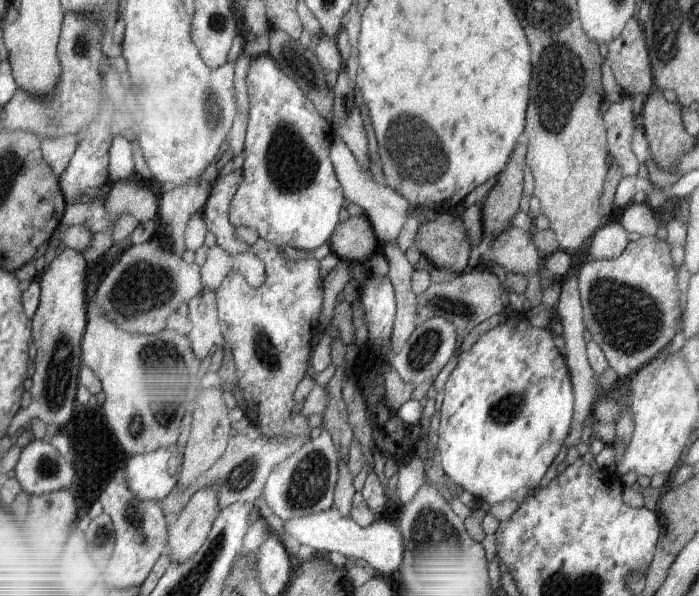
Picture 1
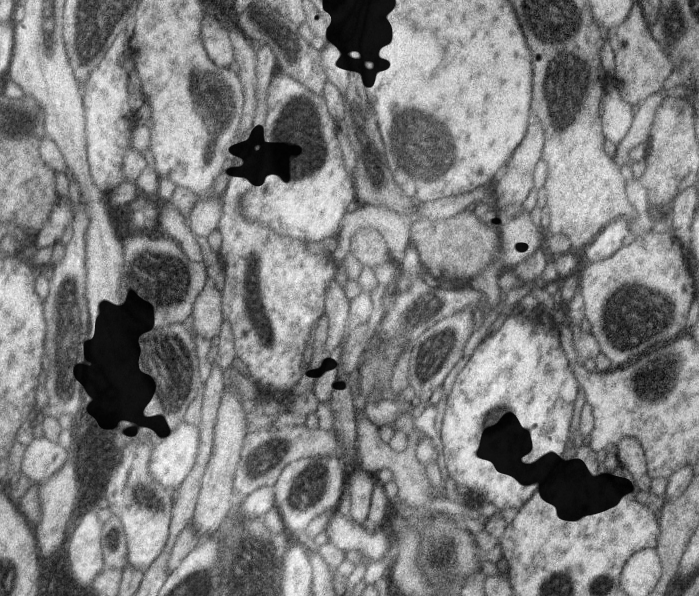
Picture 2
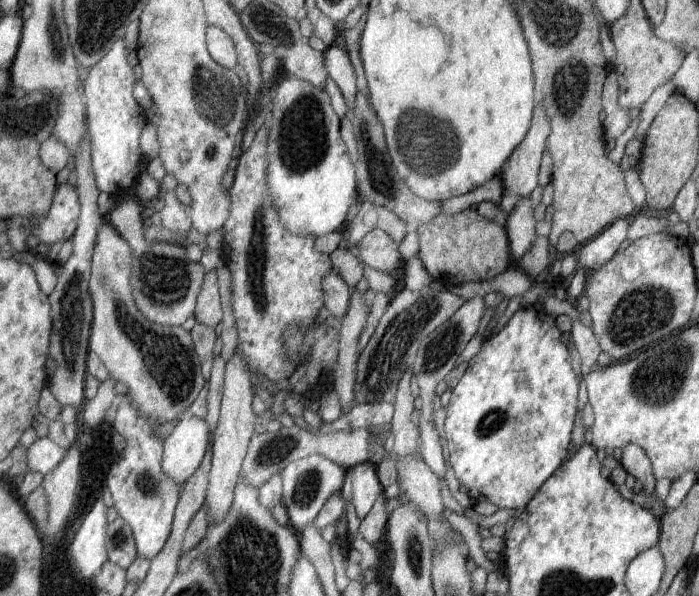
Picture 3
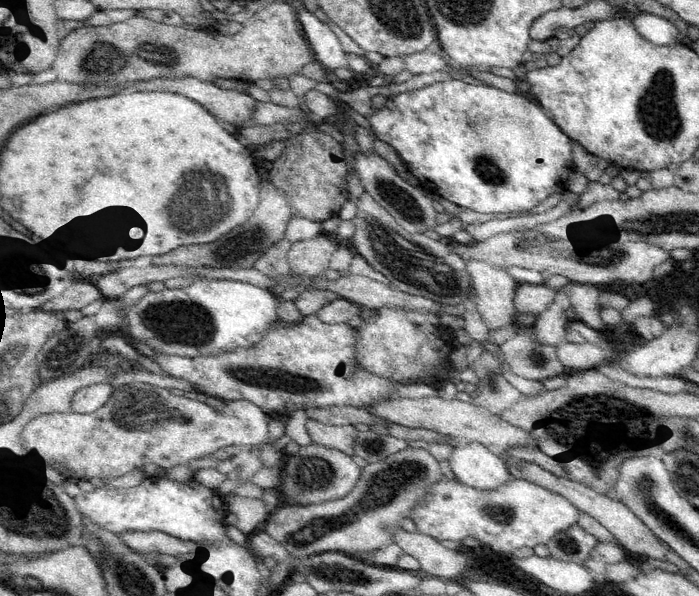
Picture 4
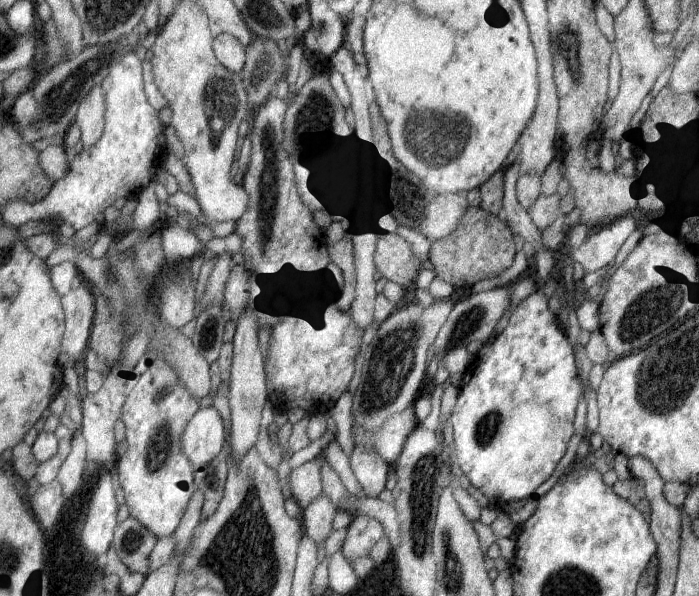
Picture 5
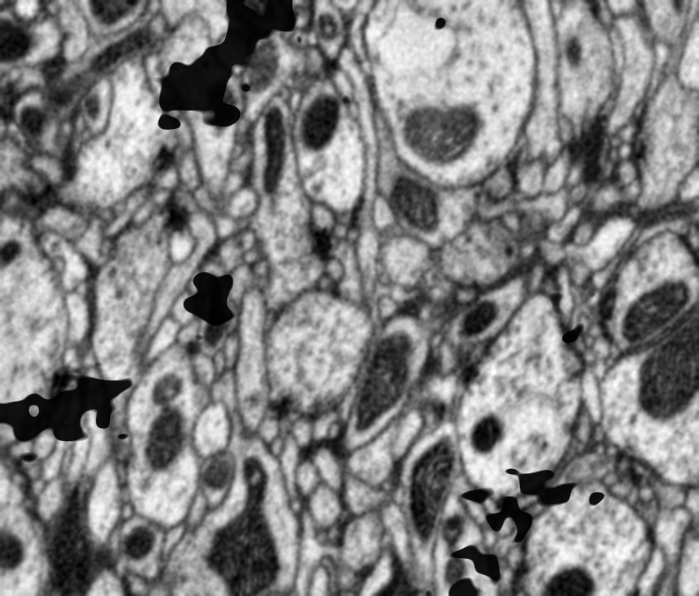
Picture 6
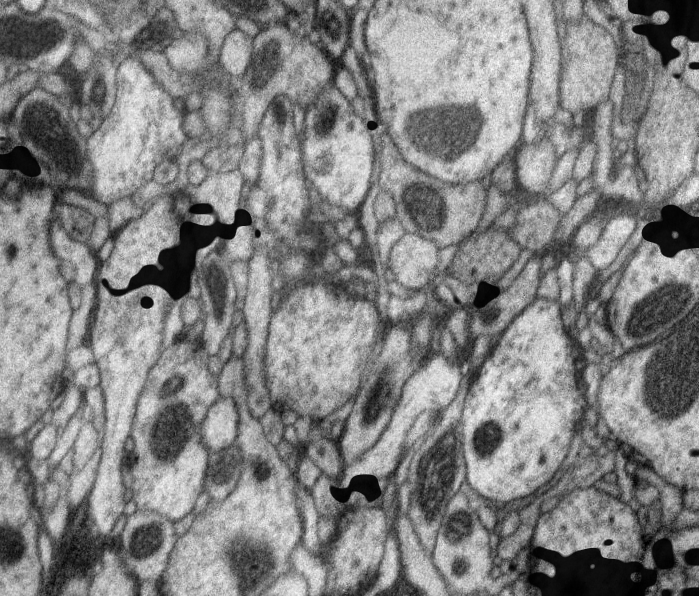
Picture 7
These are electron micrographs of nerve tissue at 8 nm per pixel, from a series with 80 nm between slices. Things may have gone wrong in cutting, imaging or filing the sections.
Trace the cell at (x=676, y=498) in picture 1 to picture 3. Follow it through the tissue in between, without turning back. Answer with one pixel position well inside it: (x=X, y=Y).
(x=679, y=526)

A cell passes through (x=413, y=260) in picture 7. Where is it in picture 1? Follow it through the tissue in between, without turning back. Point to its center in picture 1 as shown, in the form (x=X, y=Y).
(x=355, y=240)

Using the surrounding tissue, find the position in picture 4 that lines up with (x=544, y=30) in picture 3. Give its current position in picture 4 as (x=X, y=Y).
(x=102, y=78)

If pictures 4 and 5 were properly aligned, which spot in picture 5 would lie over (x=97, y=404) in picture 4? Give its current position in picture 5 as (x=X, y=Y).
(x=219, y=57)

